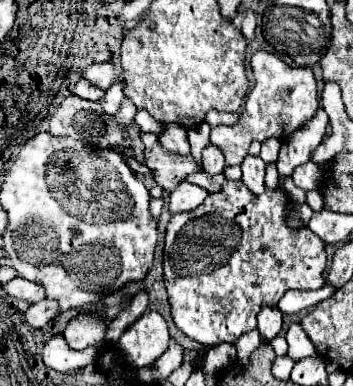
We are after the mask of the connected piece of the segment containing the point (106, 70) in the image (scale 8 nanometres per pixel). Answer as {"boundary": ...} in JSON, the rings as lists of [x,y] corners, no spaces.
{"boundary":[[[109,61],[109,63],[99,63],[99,65],[91,65],[83,71],[83,77],[87,81],[91,81],[93,85],[101,87],[101,89],[107,89],[113,81],[115,81],[115,65]]]}

